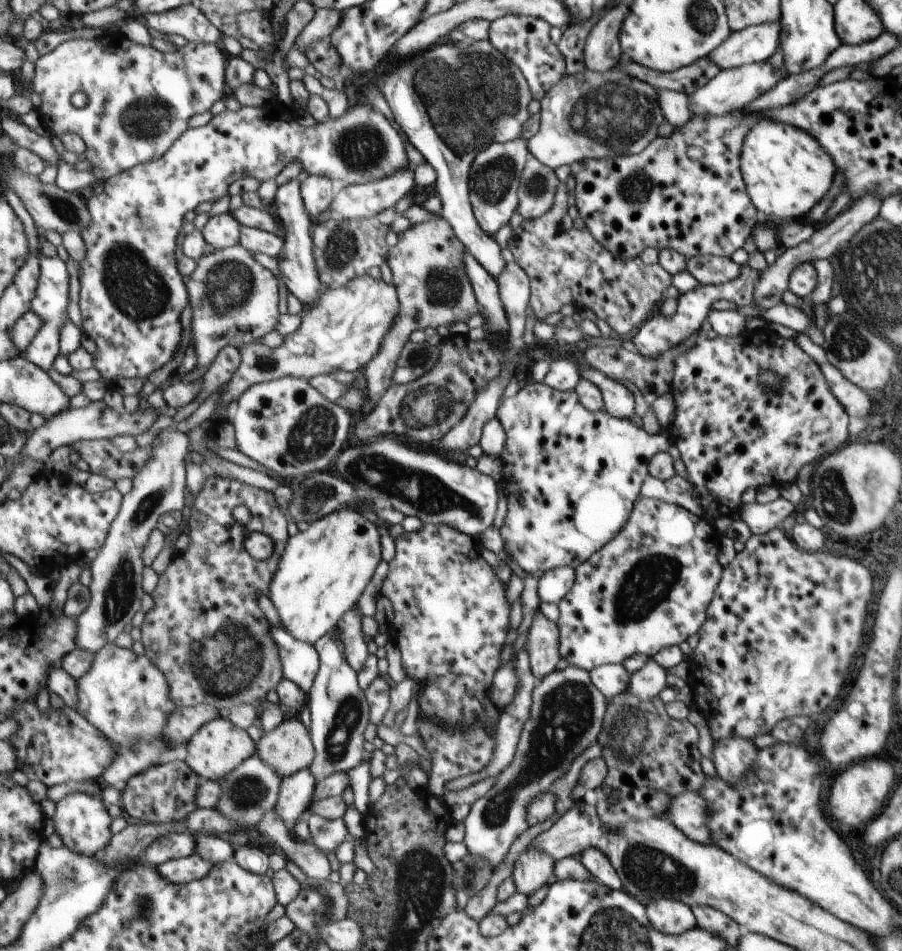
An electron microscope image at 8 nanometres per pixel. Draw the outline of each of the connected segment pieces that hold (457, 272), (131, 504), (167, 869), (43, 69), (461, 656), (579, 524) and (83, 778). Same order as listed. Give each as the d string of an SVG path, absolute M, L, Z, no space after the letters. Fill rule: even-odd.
M440 217L414 224L406 232L395 236L388 266L394 275L393 286L400 302L400 312L395 325L386 332L379 355L364 370L368 398L376 404L384 392L393 385L392 376L398 356L415 330L437 329L466 323L471 316L480 312L475 290L466 271L463 270L462 252L465 248L456 238L452 226Z
M170 426L162 430L151 444L152 460L134 479L134 488L125 496L118 520L114 522L109 538L92 563L92 602L90 608L78 618L80 649L98 653L104 646L115 643L124 630L134 622L136 614L143 609L144 596L144 550L150 536L160 529L160 518L165 512L186 509L186 490L189 489L188 457L192 450L192 439L184 430Z
M198 853L166 862L157 869L160 870L160 874L164 874L164 878L168 878L168 882L188 884L208 876L214 866L212 860L206 860Z
M106 32L104 35L96 38L80 38L79 40L63 42L61 45L56 45L56 48L50 51L50 53L43 53L40 60L35 63L36 75L30 83L28 90L42 96L43 105L39 113L42 119L42 131L57 136L60 139L64 138L66 134L78 134L78 136L82 136L90 149L87 152L87 158L93 165L93 172L98 178L102 178L103 182L106 182L110 178L116 177L117 175L119 176L125 171L135 169L136 166L160 161L160 158L164 158L164 156L172 150L172 146L175 146L176 142L179 141L181 137L184 137L184 134L188 133L190 120L192 120L196 114L204 114L204 112L212 110L214 104L224 98L226 88L230 88L229 85L226 84L226 70L228 70L228 64L226 64L226 62L228 62L228 58L226 58L224 50L220 48L220 44L218 43L202 44L189 42L176 52L168 52L168 54L166 54L166 52L154 48L154 46L138 44L138 42L130 40L126 34ZM78 92L84 92L89 97L89 103L84 108L76 108L76 104L72 102L74 94L78 94Z
M424 524L422 530L418 532L404 532L400 538L395 540L395 556L389 564L389 572L384 580L384 584L381 590L381 596L386 596L392 604L394 610L394 618L388 626L388 635L390 641L398 647L398 650L402 653L402 669L406 673L408 678L417 682L414 691L418 692L418 713L419 716L428 716L435 722L440 722L440 726L470 726L474 722L490 722L492 726L497 726L500 710L495 707L495 704L491 702L490 689L494 684L496 672L500 668L500 652L506 644L506 634L508 634L508 626L510 626L510 604L506 600L506 590L502 586L502 582L498 580L496 572L492 569L490 564L486 563L486 560L480 556L478 552L478 542L475 538L460 533L460 530L452 528L452 526L436 525L436 524Z
M545 383L528 384L514 396L502 398L495 417L506 436L500 460L508 512L500 528L504 542L501 554L508 554L518 568L539 579L556 568L570 566L575 570L614 539L638 500L640 486L648 474L648 458L672 445L666 431L648 436L631 420L614 418L605 409L592 413L579 402L574 391L553 390Z
M30 698L20 704L20 710L16 710L10 718L20 724L17 732L9 738L16 746L18 770L32 781L40 781L48 787L68 782L90 782L102 778L108 766L116 761L116 744L72 706L67 705L64 710L51 706L42 711L36 700Z

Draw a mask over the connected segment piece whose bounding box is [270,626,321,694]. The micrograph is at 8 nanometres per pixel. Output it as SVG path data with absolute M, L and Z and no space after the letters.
M272 626L270 634L280 648L284 678L296 682L306 694L309 694L321 670L321 655L317 647L310 642L292 637L283 627Z

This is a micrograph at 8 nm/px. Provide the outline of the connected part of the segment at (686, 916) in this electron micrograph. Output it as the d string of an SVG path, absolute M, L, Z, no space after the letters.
M666 897L649 902L648 918L652 920L652 926L663 931L664 934L685 934L698 925L694 912L686 903L682 903L677 899L667 899Z

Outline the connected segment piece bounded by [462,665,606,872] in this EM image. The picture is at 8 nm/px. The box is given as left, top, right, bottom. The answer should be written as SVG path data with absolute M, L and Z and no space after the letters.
M561 665L540 679L532 692L532 712L521 731L512 763L494 786L470 806L463 822L465 837L462 843L470 854L484 858L492 872L504 862L512 843L530 827L527 813L532 800L566 775L574 759L588 746L601 740L599 735L605 714L606 698L596 689L586 670Z

